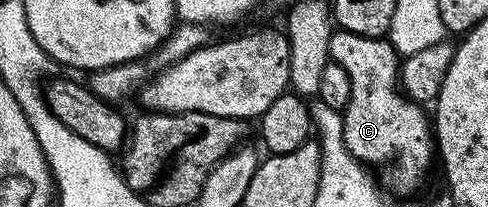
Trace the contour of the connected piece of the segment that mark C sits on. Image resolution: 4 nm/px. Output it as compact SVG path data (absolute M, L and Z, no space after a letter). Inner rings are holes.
M336 28L329 39L329 51L331 52L331 60L336 61L341 67L345 67L345 75L349 75L349 83L351 84L351 98L349 99L346 109L342 110L341 113L343 119L343 146L352 157L355 157L368 167L374 167L374 165L391 165L392 179L403 189L413 188L414 185L426 175L427 168L431 165L431 153L433 157L433 129L429 124L428 114L427 117L423 114L423 112L425 112L424 106L416 105L414 101L409 100L406 95L401 92L400 86L397 84L401 61L395 49L391 46L390 40L384 39L383 37L366 37L365 35L357 35L353 31Z

